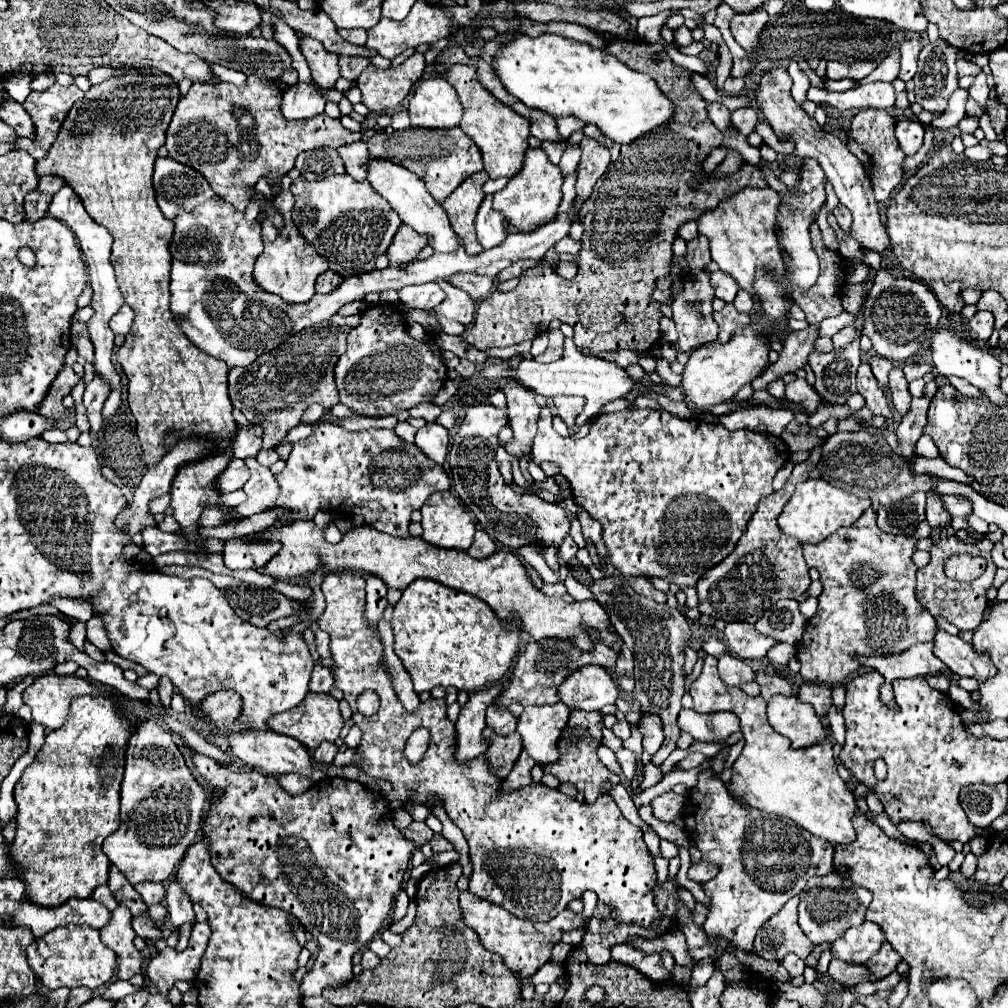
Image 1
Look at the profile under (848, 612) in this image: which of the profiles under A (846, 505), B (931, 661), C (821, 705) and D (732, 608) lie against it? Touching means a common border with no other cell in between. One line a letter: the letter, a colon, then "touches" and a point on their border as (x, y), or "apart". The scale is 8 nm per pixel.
A: touches (838, 529)
B: touches (892, 653)
C: touches (818, 684)
D: touches (804, 557)

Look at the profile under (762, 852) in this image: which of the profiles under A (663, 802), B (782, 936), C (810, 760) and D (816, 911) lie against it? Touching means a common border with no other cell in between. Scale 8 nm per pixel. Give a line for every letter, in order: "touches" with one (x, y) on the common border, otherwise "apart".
A: touches (685, 806)
B: touches (770, 917)
C: touches (778, 815)
D: touches (812, 877)

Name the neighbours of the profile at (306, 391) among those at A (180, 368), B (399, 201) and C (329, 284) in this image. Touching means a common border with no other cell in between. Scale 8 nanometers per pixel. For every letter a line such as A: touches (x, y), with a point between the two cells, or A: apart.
A: touches (227, 389)
B: apart
C: apart

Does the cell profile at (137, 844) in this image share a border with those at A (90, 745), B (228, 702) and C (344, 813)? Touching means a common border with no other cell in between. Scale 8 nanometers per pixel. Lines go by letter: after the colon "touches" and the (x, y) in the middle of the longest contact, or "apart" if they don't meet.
A: touches (119, 799)
B: apart
C: touches (207, 805)

